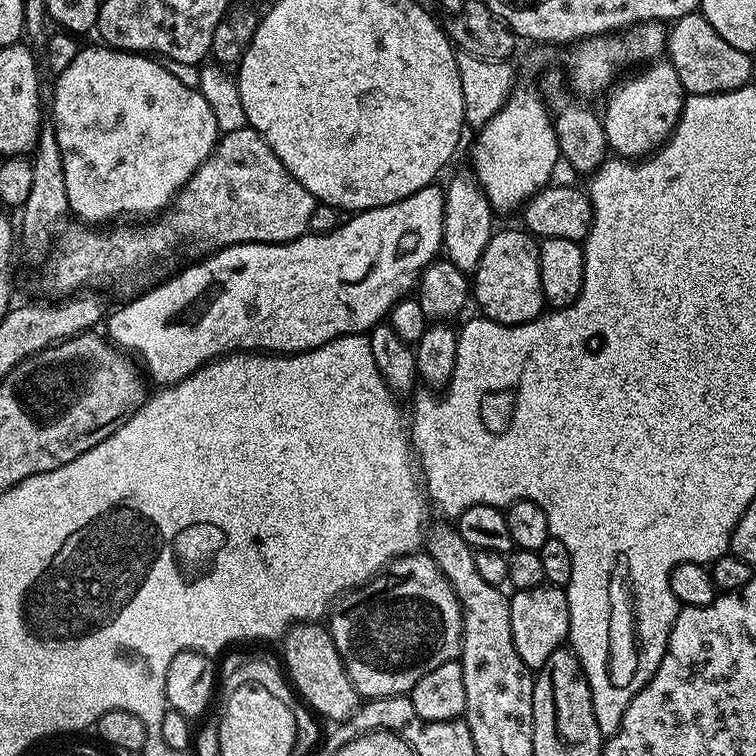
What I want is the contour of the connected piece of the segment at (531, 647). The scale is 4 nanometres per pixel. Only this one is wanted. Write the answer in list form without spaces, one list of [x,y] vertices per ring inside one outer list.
[[[547,582],[530,590],[515,589],[510,596],[510,634],[514,634],[514,648],[529,670],[539,670],[568,639],[570,606],[563,587]]]

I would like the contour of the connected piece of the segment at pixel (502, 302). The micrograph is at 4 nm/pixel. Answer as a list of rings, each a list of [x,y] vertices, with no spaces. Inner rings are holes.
[[[504,228],[493,231],[474,273],[474,304],[487,319],[499,324],[525,324],[545,311],[540,277],[540,246],[527,230]]]

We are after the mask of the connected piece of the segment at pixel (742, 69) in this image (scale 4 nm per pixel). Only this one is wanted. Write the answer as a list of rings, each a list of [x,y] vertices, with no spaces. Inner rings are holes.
[[[699,11],[678,18],[667,29],[668,43],[666,59],[678,70],[678,78],[682,82],[685,93],[693,96],[702,94],[718,94],[745,87],[752,76],[753,57],[742,50],[734,50],[710,22],[700,15]]]

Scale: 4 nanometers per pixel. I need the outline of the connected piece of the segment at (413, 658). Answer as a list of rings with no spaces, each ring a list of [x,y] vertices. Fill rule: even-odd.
[[[417,550],[411,556],[398,556],[379,576],[373,576],[367,584],[360,585],[355,589],[352,604],[345,606],[341,612],[333,611],[330,616],[330,631],[334,638],[334,646],[338,646],[338,654],[342,658],[342,662],[346,666],[346,674],[350,678],[350,682],[355,686],[356,691],[364,698],[375,698],[377,696],[402,696],[411,693],[412,687],[418,682],[418,678],[422,678],[426,674],[430,674],[430,670],[435,670],[437,666],[442,666],[446,662],[457,659],[460,655],[460,643],[464,637],[464,611],[460,608],[460,600],[454,594],[454,590],[450,586],[450,582],[442,574],[442,570],[438,570],[438,566],[434,562],[434,558],[425,554],[423,551]]]

